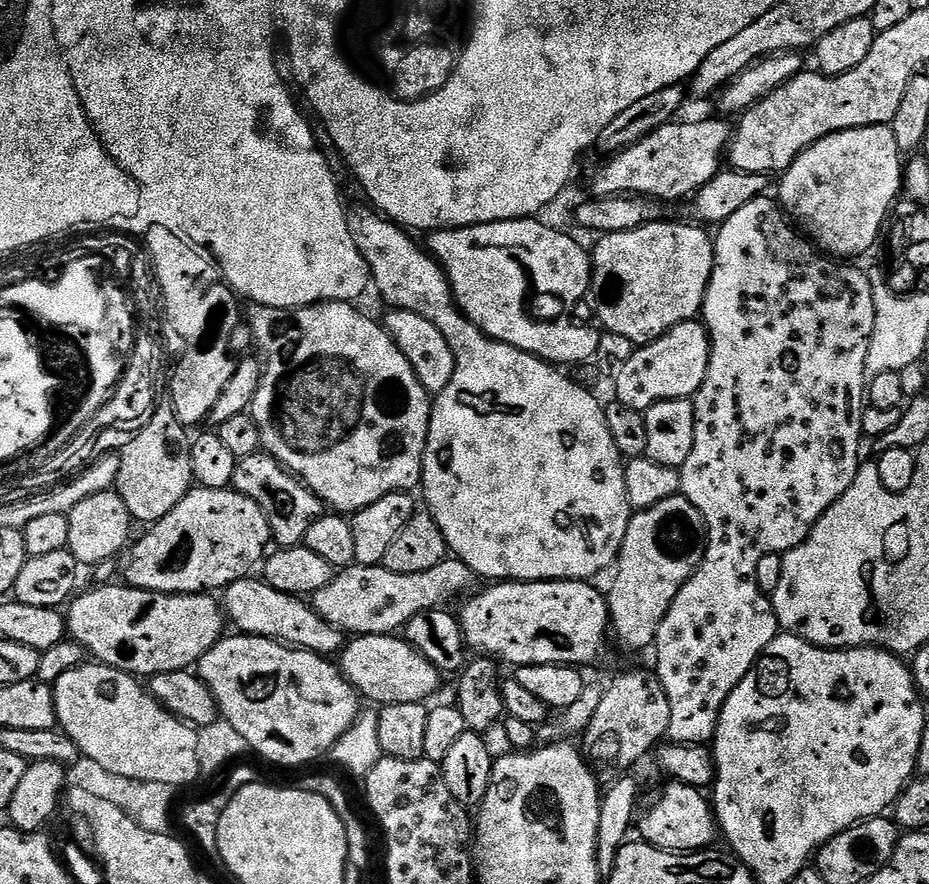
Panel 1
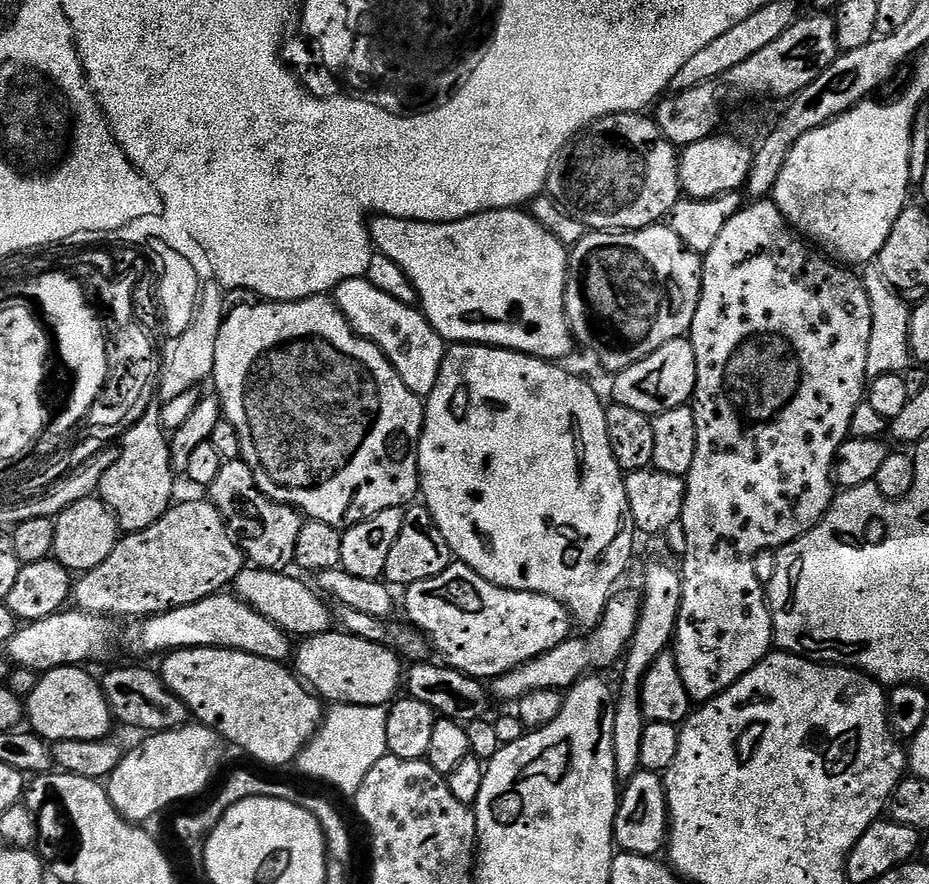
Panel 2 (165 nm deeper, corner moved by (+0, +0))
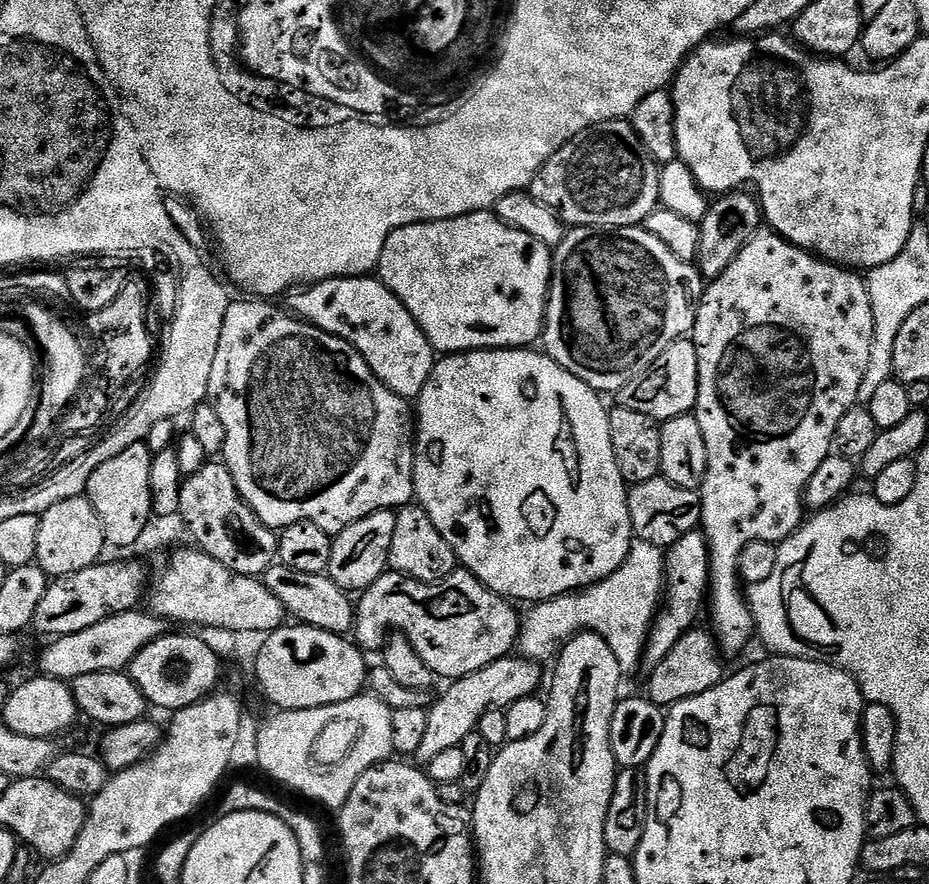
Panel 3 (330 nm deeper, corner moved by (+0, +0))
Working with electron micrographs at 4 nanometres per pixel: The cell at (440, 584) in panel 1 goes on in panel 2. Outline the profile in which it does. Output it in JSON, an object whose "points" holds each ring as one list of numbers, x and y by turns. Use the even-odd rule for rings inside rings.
{"points":[[245,566,236,576,234,581,235,595,244,600,262,614,262,618,270,618,274,626,278,626,283,632,288,633,292,638,307,638,317,636,329,631,334,624,334,612,327,608,321,597,315,591,311,592,302,581,301,577,288,576,287,571,271,572,269,568,258,568,255,566]]}

